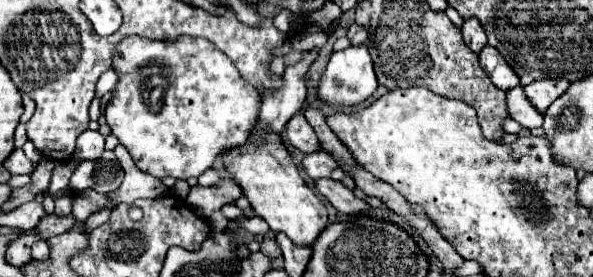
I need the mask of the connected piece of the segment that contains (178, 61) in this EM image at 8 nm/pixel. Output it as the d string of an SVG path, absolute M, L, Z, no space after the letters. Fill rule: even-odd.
M181 35L171 41L127 37L125 41L121 41L121 45L117 45L117 53L113 59L113 69L119 73L119 83L115 87L113 99L107 105L107 125L143 173L149 173L157 179L197 179L203 171L211 169L217 155L241 147L249 139L259 117L261 95L239 75L235 63L205 37ZM151 67L163 69L163 75L169 81L167 87L159 87L161 95L155 103L151 103L153 89L149 87L149 75L143 73L143 69Z

